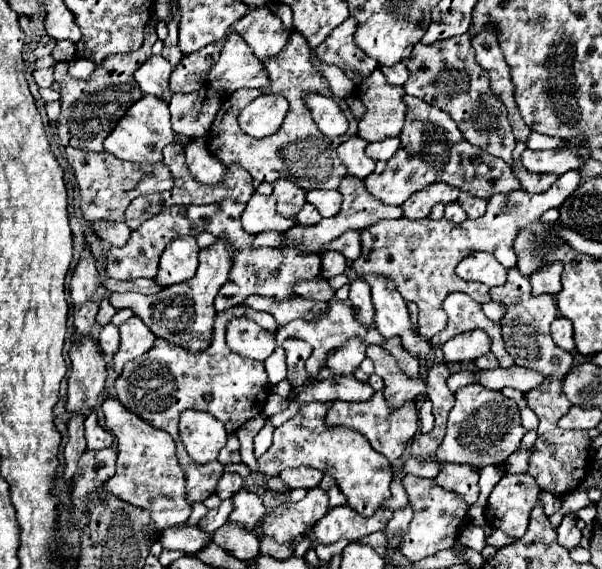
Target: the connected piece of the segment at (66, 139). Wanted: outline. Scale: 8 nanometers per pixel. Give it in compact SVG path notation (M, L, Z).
M151 17L145 29L145 43L139 51L129 55L111 55L103 65L97 65L89 79L73 79L67 73L67 63L55 65L55 81L61 83L61 115L57 119L57 135L63 145L71 145L77 149L103 151L103 141L115 129L117 121L125 115L125 111L143 97L139 85L135 85L133 73L151 57L151 47L157 41L155 31L157 19Z

